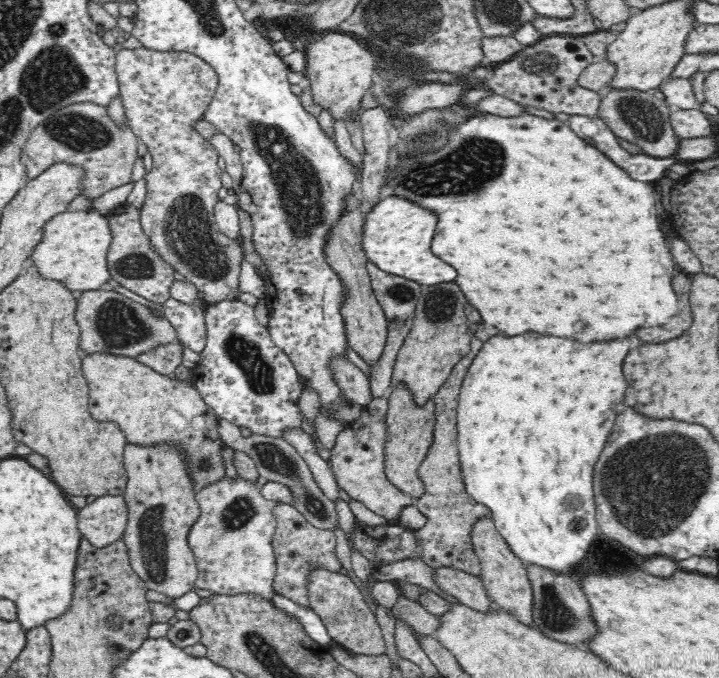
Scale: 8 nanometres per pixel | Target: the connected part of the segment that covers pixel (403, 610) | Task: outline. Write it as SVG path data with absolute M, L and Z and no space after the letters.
M394 579L390 582L398 591L398 600L391 608L393 615L396 617L396 620L408 622L410 626L420 632L432 636L438 626L442 626L442 621L438 621L436 615L430 614L420 603L408 598L401 586L402 583L399 579Z

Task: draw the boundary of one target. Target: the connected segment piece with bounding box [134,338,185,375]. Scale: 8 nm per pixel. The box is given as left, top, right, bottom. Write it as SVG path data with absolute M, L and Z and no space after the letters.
M176 338L171 340L170 344L158 344L156 348L150 349L150 352L142 352L134 356L134 360L159 374L169 375L178 367L183 366L184 349L181 341Z

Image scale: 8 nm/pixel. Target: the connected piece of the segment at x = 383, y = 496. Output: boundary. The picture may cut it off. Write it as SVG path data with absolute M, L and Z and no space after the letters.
M382 397L374 398L369 403L358 419L350 422L349 426L338 433L327 463L340 491L348 494L351 500L364 504L368 510L395 521L401 508L416 504L416 500L390 484L384 472L383 448L388 401Z

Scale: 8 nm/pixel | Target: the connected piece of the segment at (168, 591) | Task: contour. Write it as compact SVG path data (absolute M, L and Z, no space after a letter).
M128 444L123 454L127 490L122 497L128 518L121 540L126 545L134 574L146 583L147 588L161 591L170 598L195 589L198 574L188 535L201 514L201 508L179 452L165 444L148 448Z

